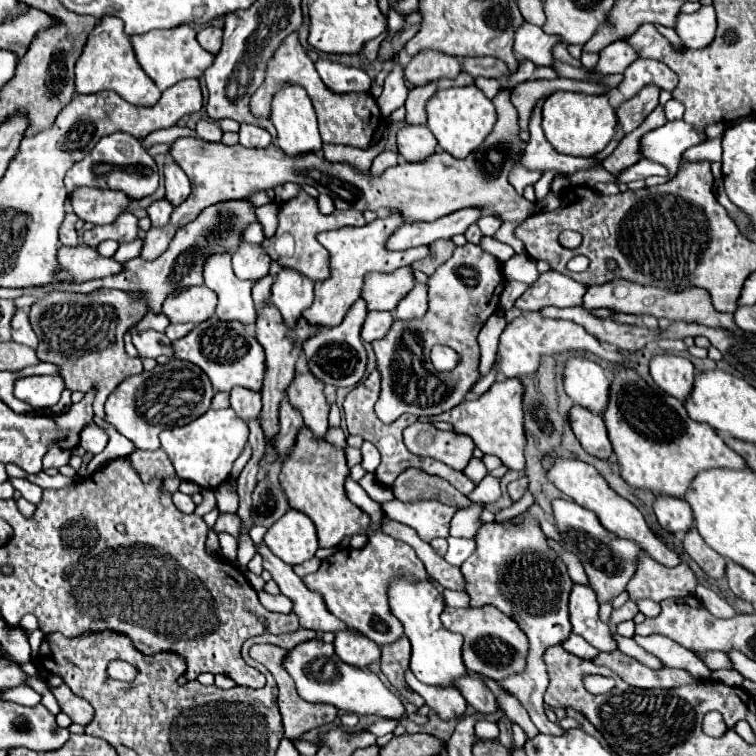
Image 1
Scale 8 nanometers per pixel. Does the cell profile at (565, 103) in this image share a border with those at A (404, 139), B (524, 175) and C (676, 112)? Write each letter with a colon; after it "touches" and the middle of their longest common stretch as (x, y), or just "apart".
A: apart
B: apart
C: apart

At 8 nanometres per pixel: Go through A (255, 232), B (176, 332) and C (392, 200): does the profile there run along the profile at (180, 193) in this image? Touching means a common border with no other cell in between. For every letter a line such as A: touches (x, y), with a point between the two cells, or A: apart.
A: apart
B: apart
C: touches (187, 178)

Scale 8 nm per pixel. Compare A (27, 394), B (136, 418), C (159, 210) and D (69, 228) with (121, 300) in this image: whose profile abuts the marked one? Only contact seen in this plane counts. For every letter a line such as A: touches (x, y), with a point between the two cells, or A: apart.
A: touches (63, 380)
B: touches (115, 389)
C: apart
D: apart

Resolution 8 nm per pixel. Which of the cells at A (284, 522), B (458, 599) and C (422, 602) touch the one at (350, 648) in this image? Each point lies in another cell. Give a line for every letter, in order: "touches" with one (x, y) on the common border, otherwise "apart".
A: apart
B: apart
C: apart

